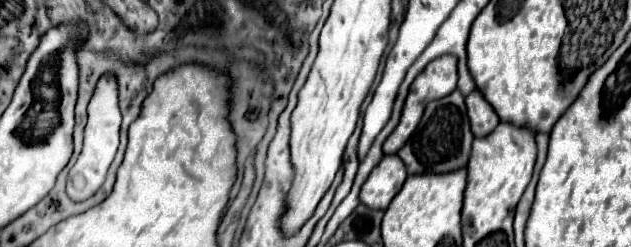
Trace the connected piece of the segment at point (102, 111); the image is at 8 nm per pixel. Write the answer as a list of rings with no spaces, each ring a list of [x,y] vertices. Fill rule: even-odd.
[[[107,72],[96,84],[94,94],[87,106],[87,126],[85,126],[85,142],[83,150],[75,162],[75,166],[69,172],[67,180],[67,194],[71,200],[81,202],[91,196],[91,192],[97,192],[103,184],[103,176],[107,174],[109,164],[115,158],[118,149],[119,131],[122,115],[119,109],[119,86],[115,74]]]

